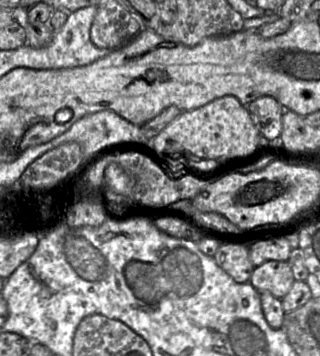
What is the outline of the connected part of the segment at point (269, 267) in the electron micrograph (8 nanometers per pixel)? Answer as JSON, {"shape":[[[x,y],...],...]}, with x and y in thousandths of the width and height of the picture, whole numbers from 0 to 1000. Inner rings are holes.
{"shape":[[[834,733],[797,750],[778,795],[803,817],[834,817],[881,840],[909,812],[922,784],[897,733]]]}

